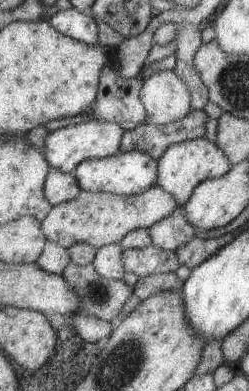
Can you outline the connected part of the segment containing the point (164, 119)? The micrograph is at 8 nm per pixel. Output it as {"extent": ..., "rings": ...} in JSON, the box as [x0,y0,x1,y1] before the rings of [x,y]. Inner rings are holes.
{"extent":[140,69,190,125],"rings":[[[158,69],[143,80],[140,102],[145,110],[145,124],[166,125],[179,121],[190,111],[190,93],[174,71]]]}

